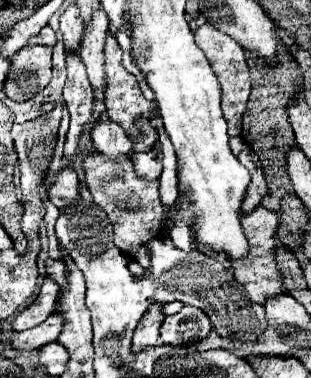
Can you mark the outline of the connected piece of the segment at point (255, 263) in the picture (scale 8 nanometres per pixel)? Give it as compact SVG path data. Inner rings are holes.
M258 205L254 211L242 213L240 221L242 221L244 235L246 235L246 239L248 239L248 243L250 243L250 251L248 251L248 255L246 255L244 259L230 261L230 267L234 269L234 277L246 287L250 299L254 299L256 303L264 305L264 297L282 293L282 279L280 279L280 271L276 269L276 259L274 259L278 215Z

